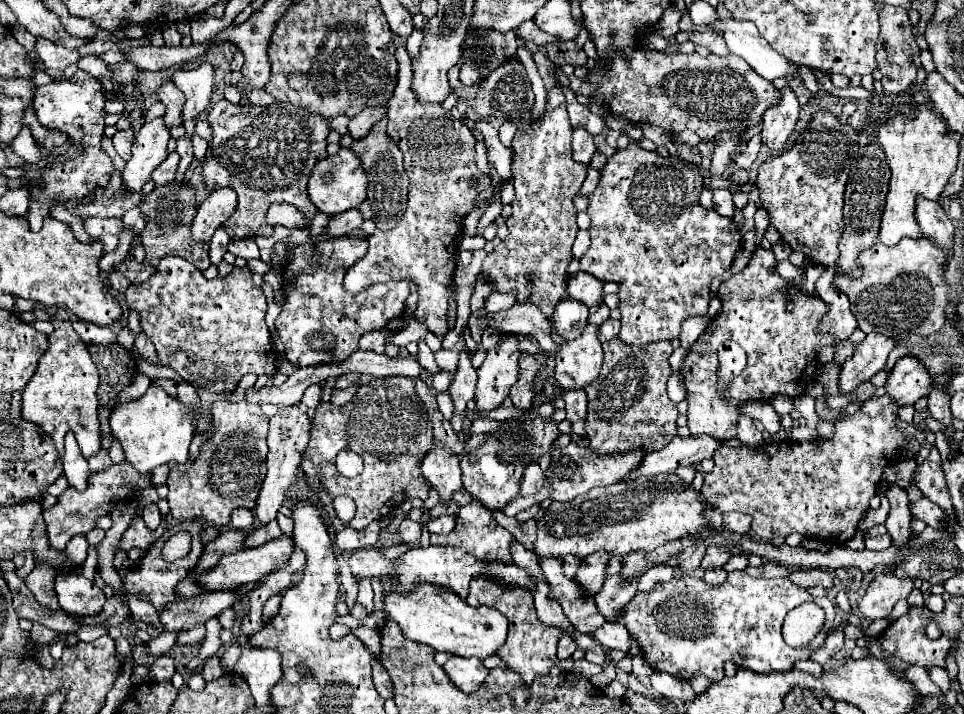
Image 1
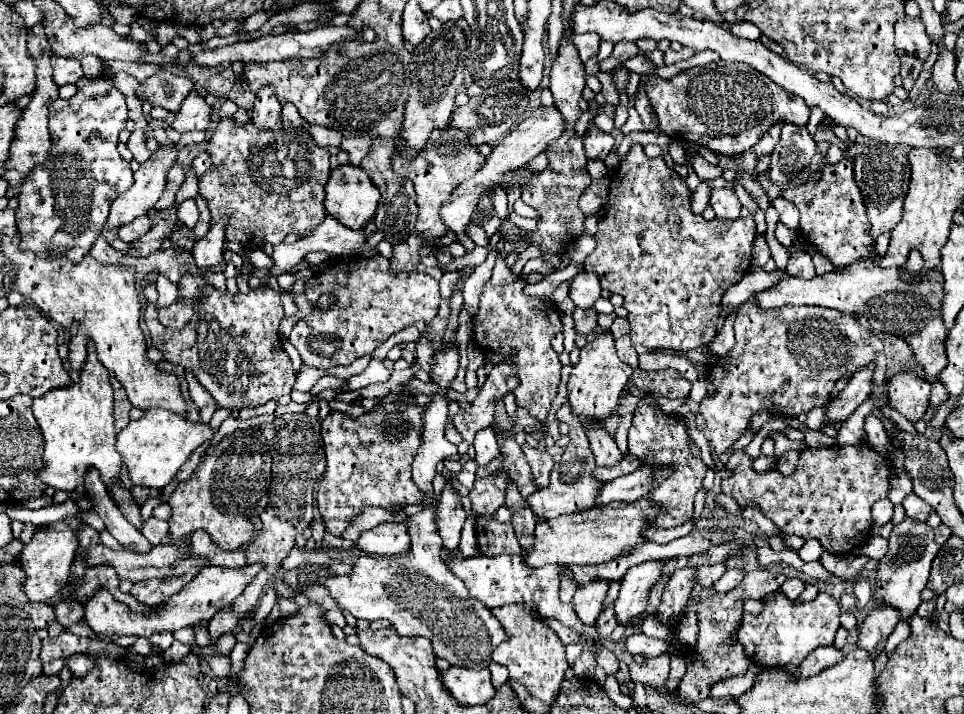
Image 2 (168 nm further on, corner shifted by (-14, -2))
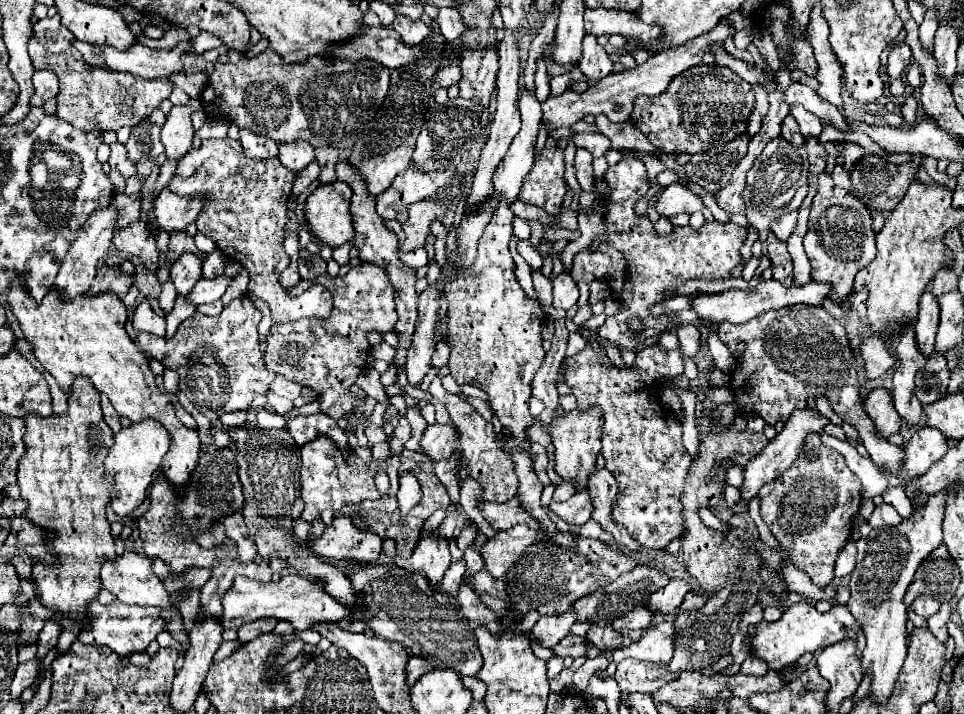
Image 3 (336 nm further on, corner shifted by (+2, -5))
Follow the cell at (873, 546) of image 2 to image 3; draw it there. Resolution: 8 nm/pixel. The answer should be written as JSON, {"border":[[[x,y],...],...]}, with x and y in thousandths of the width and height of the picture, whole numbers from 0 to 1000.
{"border":[[[880,761],[871,780],[867,783],[867,808],[882,805],[888,791],[888,761]]]}

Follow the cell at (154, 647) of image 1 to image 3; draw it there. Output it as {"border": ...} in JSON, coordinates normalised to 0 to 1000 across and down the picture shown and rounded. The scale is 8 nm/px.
{"border":[[[37,923],[19,931],[19,940],[17,940],[15,954],[12,954],[12,959],[10,959],[10,973],[12,973],[12,976],[23,973],[23,968],[25,968],[29,959],[33,959],[37,943],[39,943],[39,926],[37,926]]]}

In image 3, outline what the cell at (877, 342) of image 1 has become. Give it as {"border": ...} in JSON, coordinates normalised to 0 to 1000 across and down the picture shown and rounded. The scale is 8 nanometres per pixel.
{"border":[[[840,570],[822,578],[822,584],[815,590],[811,606],[807,606],[807,609],[790,629],[790,634],[784,637],[784,640],[772,654],[772,676],[770,676],[768,685],[766,685],[766,688],[768,688],[768,704],[776,704],[780,696],[786,693],[786,688],[788,688],[788,682],[790,682],[793,676],[803,674],[811,660],[815,660],[815,657],[826,646],[826,640],[828,640],[828,634],[830,634],[830,626],[834,623],[834,612],[836,612],[838,606],[853,606],[853,601],[855,601],[857,592],[859,592],[859,587],[853,584],[853,581],[849,581],[849,576],[842,576]]]}

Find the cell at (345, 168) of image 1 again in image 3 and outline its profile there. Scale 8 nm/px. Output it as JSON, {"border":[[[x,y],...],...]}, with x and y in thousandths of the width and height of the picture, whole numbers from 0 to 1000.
{"border":[[[346,254],[332,259],[317,279],[317,310],[326,332],[336,343],[349,349],[359,338],[365,338],[365,304],[363,304],[363,276],[365,265],[361,256]]]}

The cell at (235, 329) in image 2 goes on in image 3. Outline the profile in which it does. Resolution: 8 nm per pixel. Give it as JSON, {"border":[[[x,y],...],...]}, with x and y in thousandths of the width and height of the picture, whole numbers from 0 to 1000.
{"border":[[[251,413],[232,430],[226,444],[201,438],[185,458],[185,466],[176,478],[147,464],[143,466],[143,486],[170,514],[193,522],[195,528],[187,528],[187,545],[210,581],[224,590],[232,578],[257,573],[261,559],[274,553],[286,528],[276,517],[272,503],[266,464],[270,447],[272,441],[263,433],[259,416]]]}

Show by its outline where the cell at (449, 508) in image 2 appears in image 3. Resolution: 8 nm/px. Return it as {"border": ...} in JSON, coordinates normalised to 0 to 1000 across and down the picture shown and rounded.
{"border":[[[440,749],[434,758],[434,766],[429,769],[427,780],[423,783],[411,777],[410,758],[401,755],[396,761],[397,773],[409,786],[409,790],[427,803],[440,803],[444,817],[448,822],[454,822],[465,791],[469,789],[467,772],[465,772],[465,758],[452,755],[446,749]]]}

